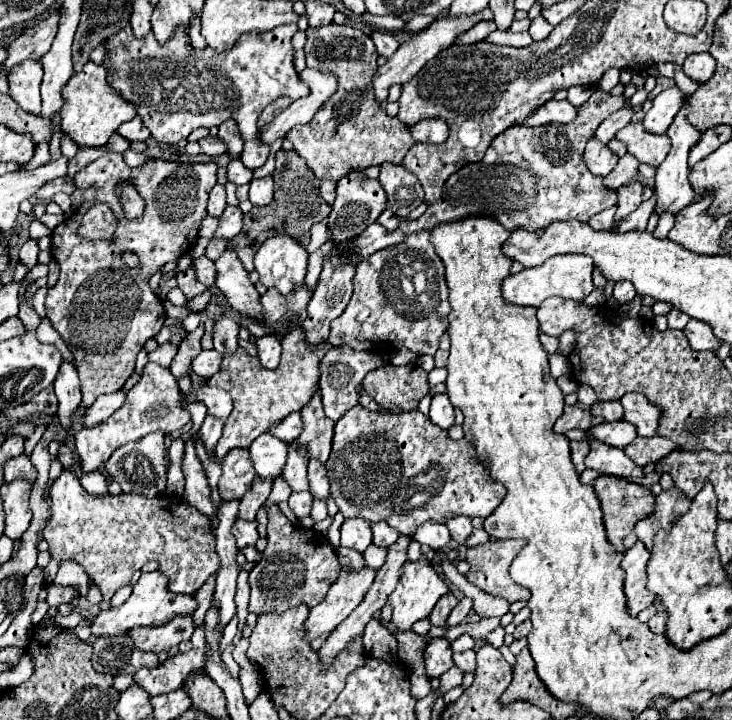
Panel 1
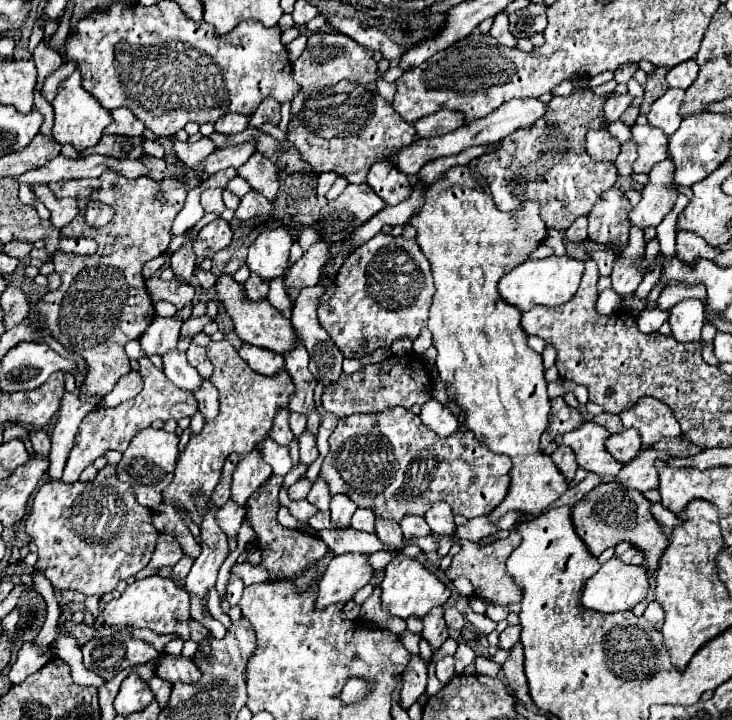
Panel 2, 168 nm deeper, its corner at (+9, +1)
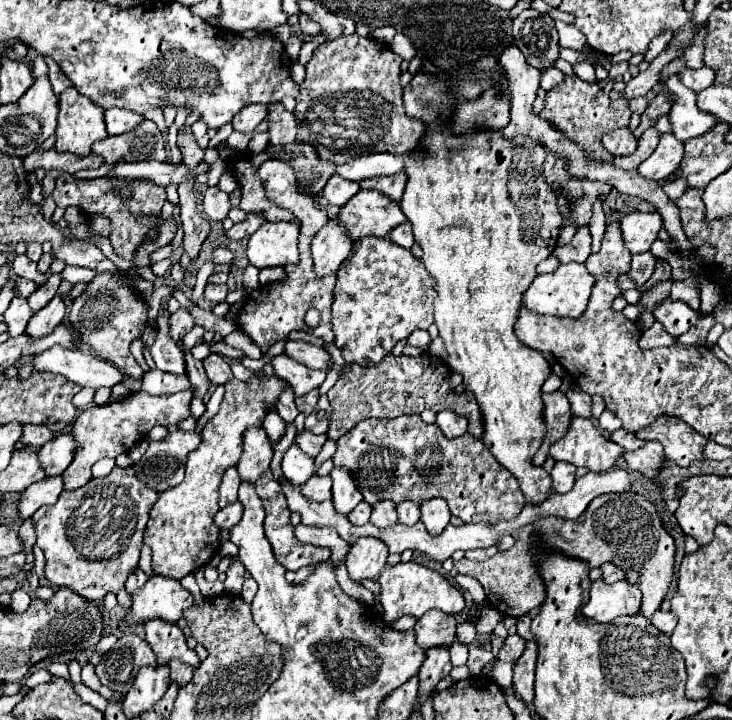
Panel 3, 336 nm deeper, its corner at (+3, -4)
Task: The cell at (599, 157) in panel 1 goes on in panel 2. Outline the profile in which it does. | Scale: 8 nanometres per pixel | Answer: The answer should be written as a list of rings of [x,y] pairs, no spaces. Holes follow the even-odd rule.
[[[590,130],[586,134],[586,154],[594,162],[614,162],[620,154],[620,144],[608,134],[608,130]]]

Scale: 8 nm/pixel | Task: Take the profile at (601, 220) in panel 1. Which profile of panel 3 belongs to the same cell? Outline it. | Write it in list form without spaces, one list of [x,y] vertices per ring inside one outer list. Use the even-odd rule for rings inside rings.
[[[580,227],[578,231],[576,231],[576,235],[574,235],[574,239],[568,243],[568,245],[564,245],[564,247],[558,247],[556,251],[554,251],[554,257],[560,261],[560,263],[572,263],[572,261],[576,261],[576,263],[584,263],[586,259],[588,259],[588,255],[592,253],[590,251],[590,231],[588,231],[588,227]]]

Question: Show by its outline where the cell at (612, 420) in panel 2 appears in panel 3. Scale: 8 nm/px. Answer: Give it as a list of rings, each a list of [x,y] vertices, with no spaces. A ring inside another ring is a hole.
[[[624,429],[614,431],[614,433],[610,435],[610,439],[612,439],[614,443],[618,443],[624,451],[634,451],[634,449],[644,447],[644,441],[642,441],[642,439],[638,439],[636,435],[632,435],[630,431],[624,431]]]

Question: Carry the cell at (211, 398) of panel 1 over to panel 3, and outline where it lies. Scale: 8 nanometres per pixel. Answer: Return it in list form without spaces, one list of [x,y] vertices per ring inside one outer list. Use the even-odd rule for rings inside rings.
[[[166,305],[158,313],[156,325],[158,325],[158,335],[156,335],[154,345],[150,347],[152,357],[156,361],[156,367],[160,371],[186,375],[186,371],[184,371],[184,355],[170,337],[170,311],[168,311]]]

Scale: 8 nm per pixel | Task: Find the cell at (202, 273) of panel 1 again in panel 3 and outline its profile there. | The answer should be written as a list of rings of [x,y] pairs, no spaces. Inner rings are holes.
[[[206,285],[206,291],[204,291],[204,297],[210,299],[210,301],[216,301],[216,303],[222,303],[228,295],[228,287],[226,285]]]

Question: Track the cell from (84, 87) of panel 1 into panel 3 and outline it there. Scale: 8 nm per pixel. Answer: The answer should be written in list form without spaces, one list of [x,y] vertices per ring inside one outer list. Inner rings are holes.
[[[74,87],[60,95],[60,113],[56,127],[56,151],[70,151],[86,157],[94,141],[104,139],[104,109],[80,95]]]

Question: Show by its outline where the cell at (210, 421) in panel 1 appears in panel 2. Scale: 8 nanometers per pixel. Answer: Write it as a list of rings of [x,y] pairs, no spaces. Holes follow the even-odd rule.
[[[204,380],[202,384],[202,390],[198,390],[198,394],[194,394],[196,400],[198,400],[198,408],[204,416],[204,422],[208,424],[210,420],[214,420],[220,412],[220,404],[218,404],[218,390],[214,390],[214,386]]]

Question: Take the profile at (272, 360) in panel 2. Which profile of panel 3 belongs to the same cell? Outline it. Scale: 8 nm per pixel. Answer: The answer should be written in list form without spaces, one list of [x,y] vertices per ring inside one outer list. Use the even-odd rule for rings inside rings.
[[[284,353],[274,357],[272,365],[274,365],[276,375],[290,383],[296,397],[306,395],[308,391],[320,387],[324,383],[324,379],[326,379],[326,371],[312,371],[312,369],[304,367],[302,363],[286,357]]]

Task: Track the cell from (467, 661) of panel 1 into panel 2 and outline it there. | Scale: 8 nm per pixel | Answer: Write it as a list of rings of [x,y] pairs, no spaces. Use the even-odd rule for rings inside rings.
[[[460,642],[460,644],[458,644],[458,650],[456,650],[456,654],[454,654],[454,660],[456,660],[456,672],[462,674],[462,670],[464,670],[470,662],[474,662],[474,658],[476,658],[476,652],[474,652],[468,644]]]

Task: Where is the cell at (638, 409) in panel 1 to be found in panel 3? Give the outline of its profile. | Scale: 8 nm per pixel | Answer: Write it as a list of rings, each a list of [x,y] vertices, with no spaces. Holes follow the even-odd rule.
[[[666,415],[636,435],[644,441],[660,441],[666,457],[678,467],[688,467],[692,461],[704,459],[702,451],[708,443],[708,439],[692,431],[692,427],[688,427],[684,421]]]

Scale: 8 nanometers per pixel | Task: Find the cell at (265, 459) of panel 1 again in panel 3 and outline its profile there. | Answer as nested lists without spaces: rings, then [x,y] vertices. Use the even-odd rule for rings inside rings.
[[[292,445],[284,459],[282,459],[282,473],[296,485],[306,483],[312,475],[316,475],[316,467],[314,467],[314,457],[308,457],[306,453],[300,451],[300,447]]]

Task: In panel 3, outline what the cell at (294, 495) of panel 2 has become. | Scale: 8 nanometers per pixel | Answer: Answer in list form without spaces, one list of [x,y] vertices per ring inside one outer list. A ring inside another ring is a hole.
[[[314,475],[308,483],[302,485],[302,491],[304,491],[304,497],[308,497],[312,501],[332,499],[332,479]]]

